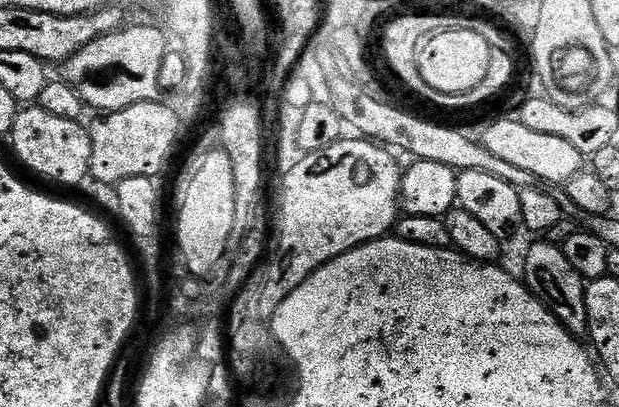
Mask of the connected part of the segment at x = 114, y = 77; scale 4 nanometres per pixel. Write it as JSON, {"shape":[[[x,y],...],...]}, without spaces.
{"shape":[[[130,25],[86,43],[86,47],[82,47],[82,51],[74,54],[69,61],[63,62],[62,79],[75,87],[89,110],[100,109],[96,111],[101,114],[117,113],[126,107],[134,107],[134,103],[161,100],[160,72],[164,69],[164,52],[168,49],[169,38],[163,28],[160,30],[155,29],[152,25]]]}

